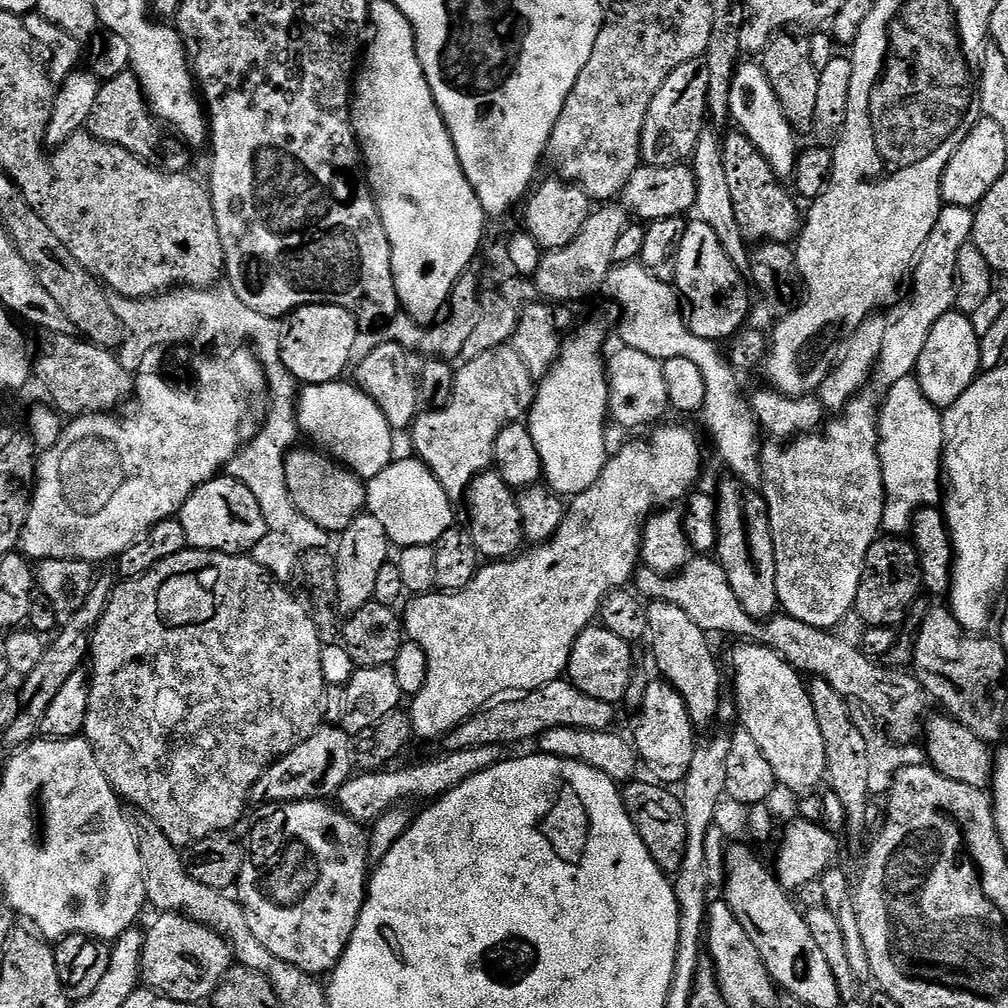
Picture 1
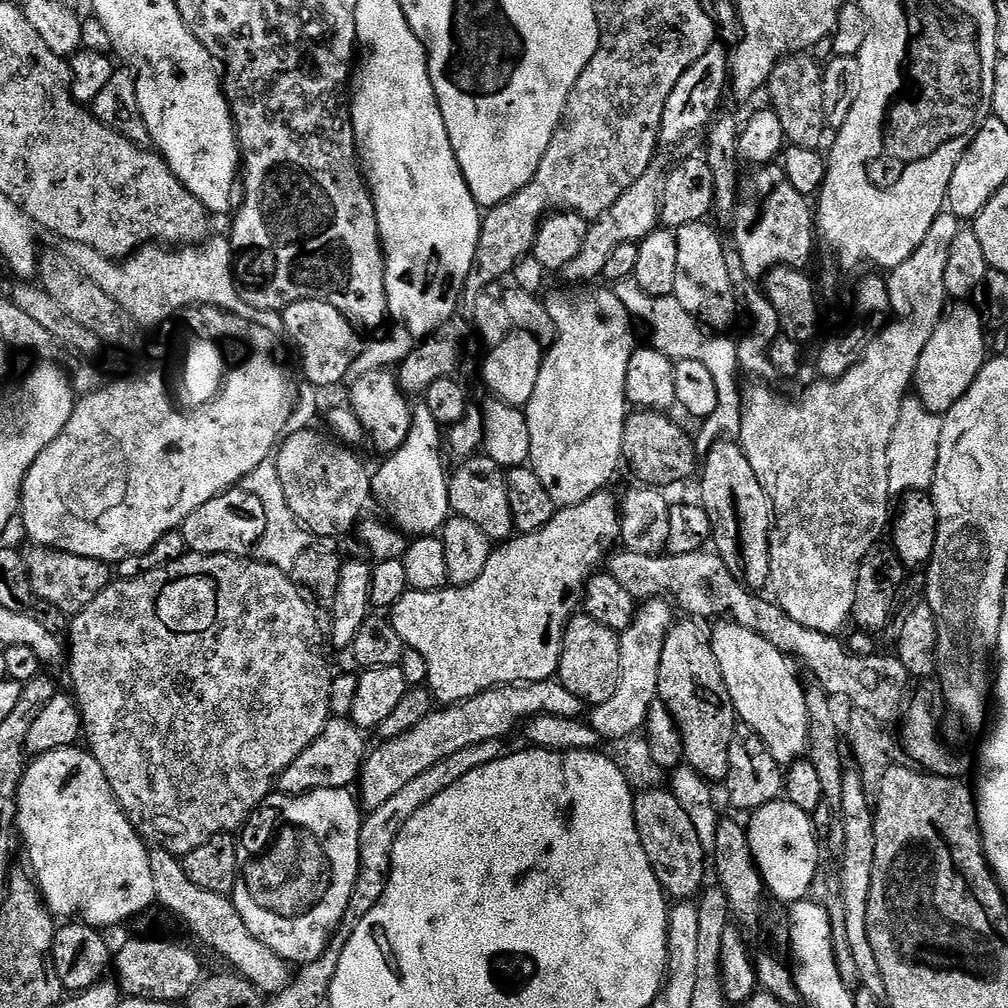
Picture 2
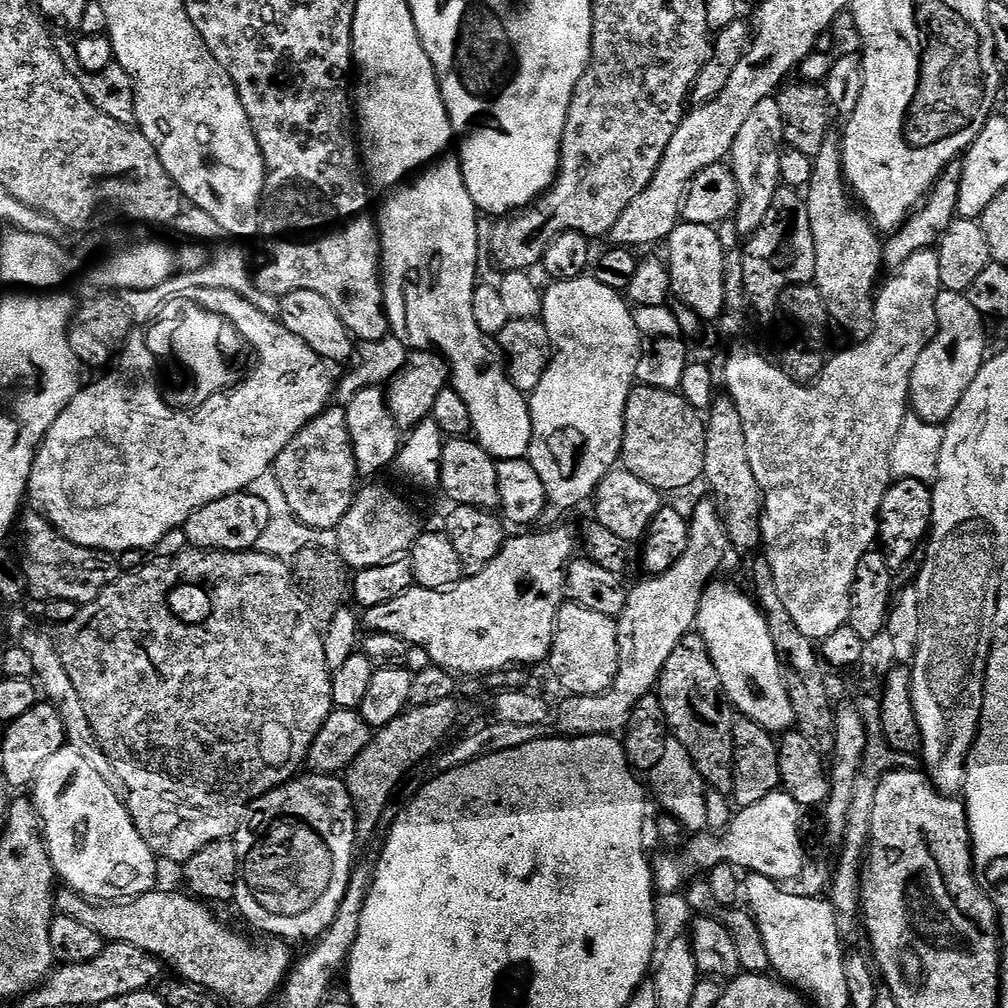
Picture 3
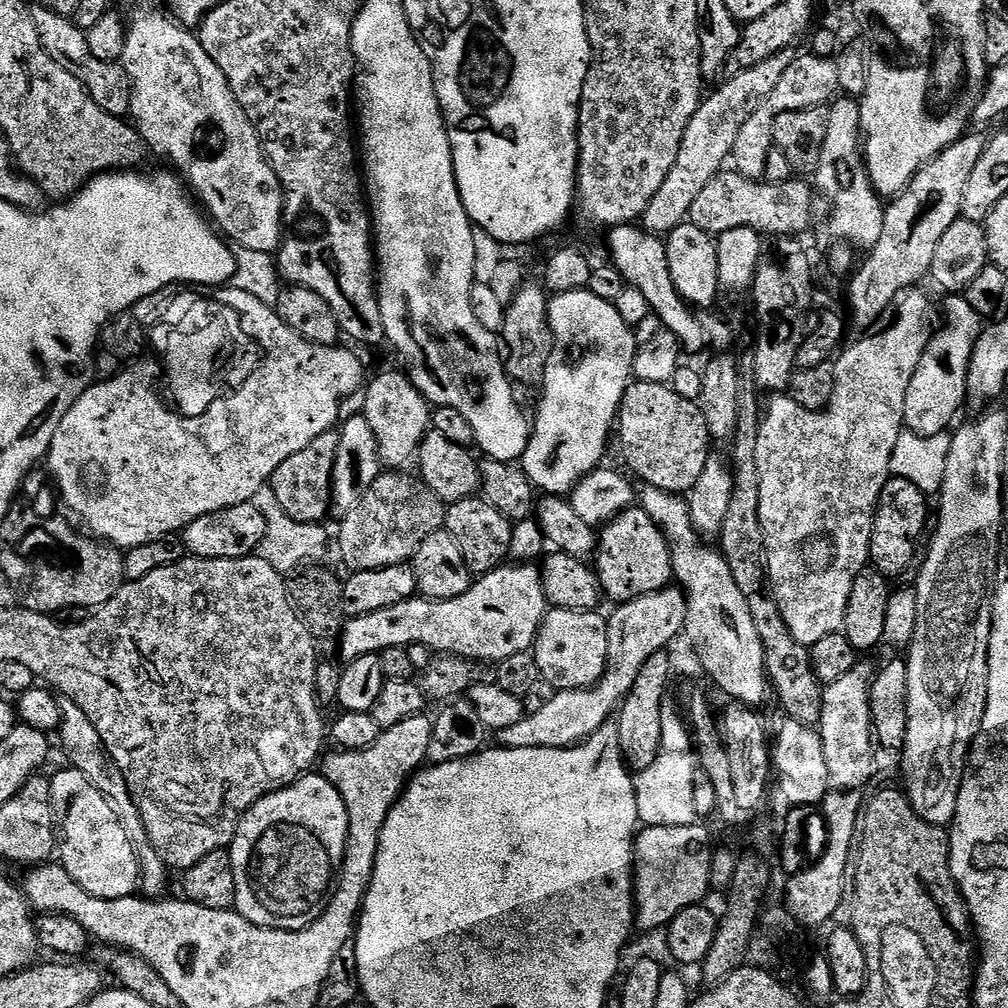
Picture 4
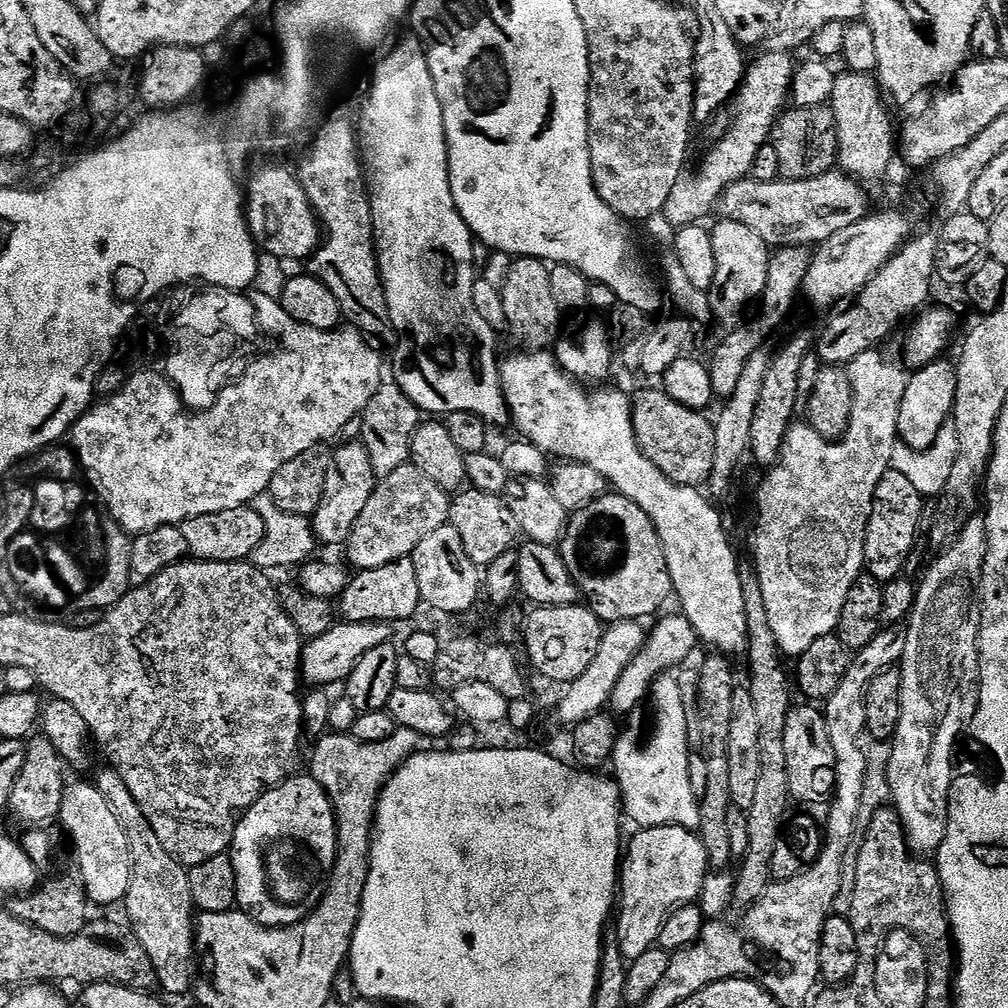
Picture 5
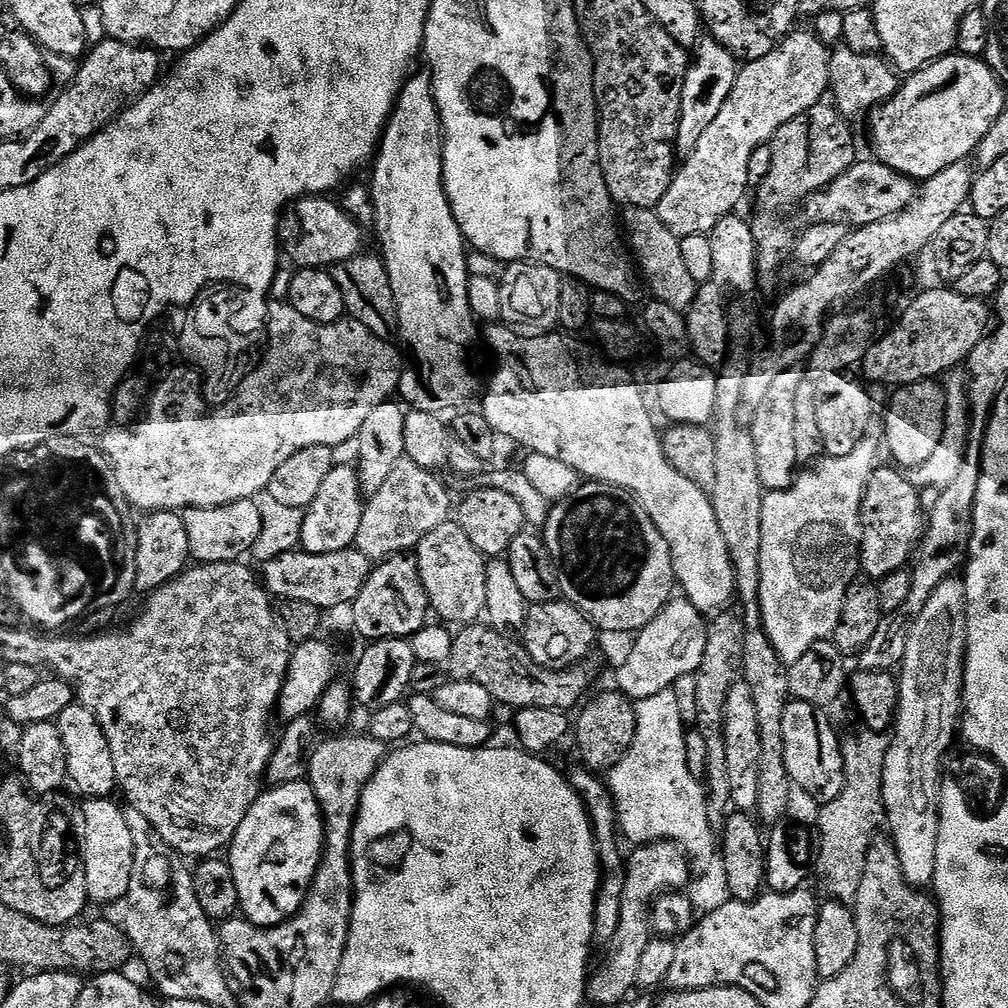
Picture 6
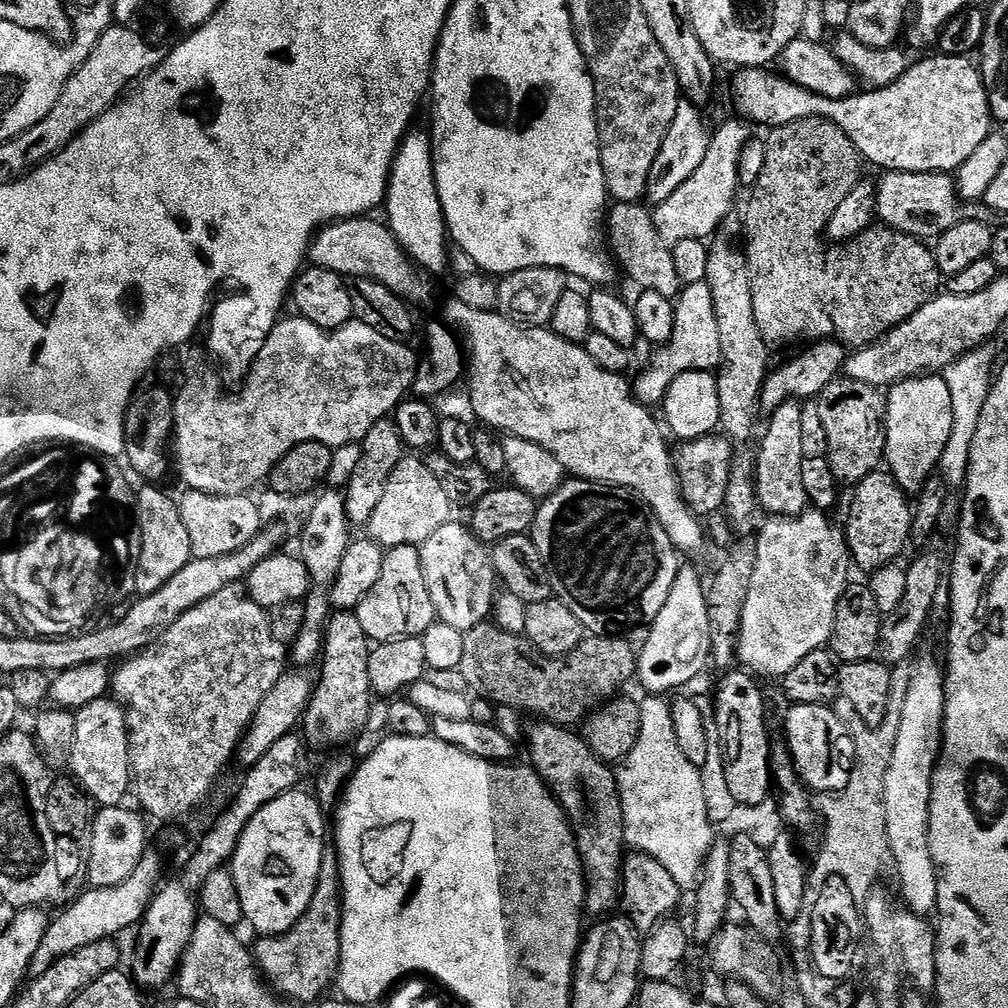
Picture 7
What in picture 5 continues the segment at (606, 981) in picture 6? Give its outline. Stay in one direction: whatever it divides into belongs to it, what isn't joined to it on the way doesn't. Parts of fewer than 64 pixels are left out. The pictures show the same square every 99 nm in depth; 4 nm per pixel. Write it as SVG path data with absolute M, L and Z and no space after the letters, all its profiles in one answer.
M654 826L640 828L637 833L629 844L627 841L622 852L618 915L614 920L618 946L628 962L642 958L646 950L657 947L666 918L674 909L699 901L704 879L710 873L706 846L693 829Z

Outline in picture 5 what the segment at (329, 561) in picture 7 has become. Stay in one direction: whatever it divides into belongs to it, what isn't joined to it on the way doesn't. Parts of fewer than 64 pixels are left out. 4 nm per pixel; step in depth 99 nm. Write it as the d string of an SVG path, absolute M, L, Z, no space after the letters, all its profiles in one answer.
M344 442L340 449L332 452L332 461L326 470L326 486L322 490L322 502L310 519L317 541L324 544L343 545L354 530L354 522L362 515L370 494L377 486L374 465L370 463L370 454L363 442Z

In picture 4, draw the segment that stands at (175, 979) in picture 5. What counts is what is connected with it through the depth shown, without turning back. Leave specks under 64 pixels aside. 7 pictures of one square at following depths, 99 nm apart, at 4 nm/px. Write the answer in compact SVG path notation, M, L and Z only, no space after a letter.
M65 699L60 700L59 736L66 747L76 748L74 767L107 798L114 814L118 814L118 818L122 822L122 830L126 830L126 838L130 838L140 863L139 891L148 898L163 897L167 893L164 891L168 888L170 869L168 863L160 857L160 851L150 842L148 831L142 822L139 810L136 809L136 802L132 799L126 778L122 778L122 770L118 770L115 762L108 757L108 752L104 748L104 743L94 722L90 722L90 718L86 718L86 714L82 714L82 710L74 702Z

